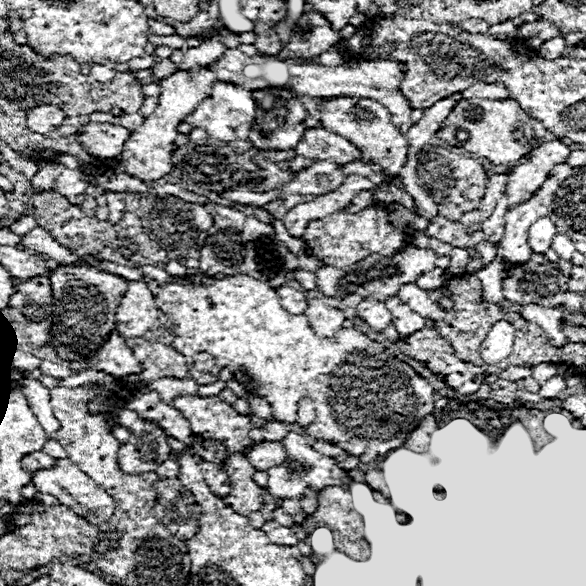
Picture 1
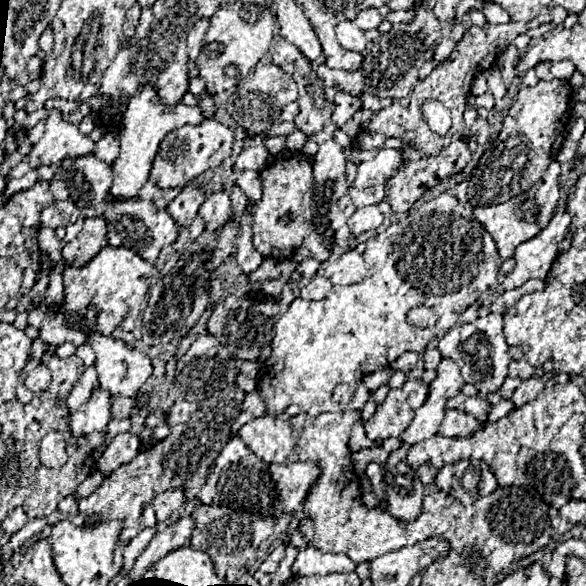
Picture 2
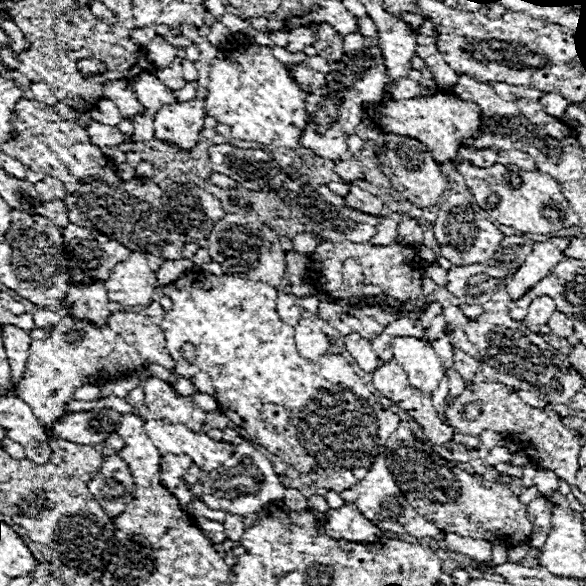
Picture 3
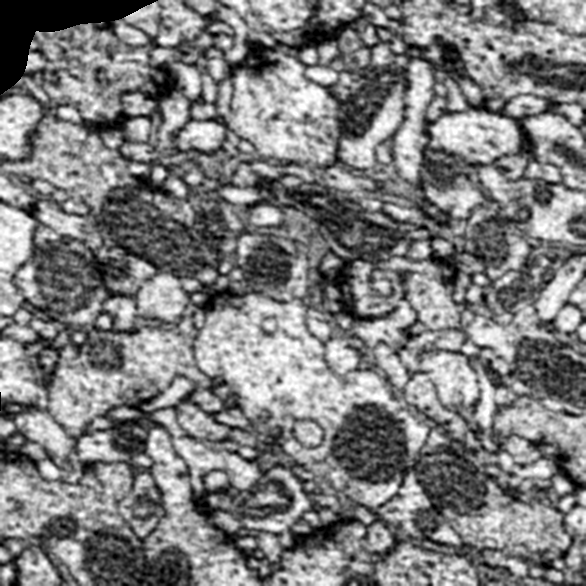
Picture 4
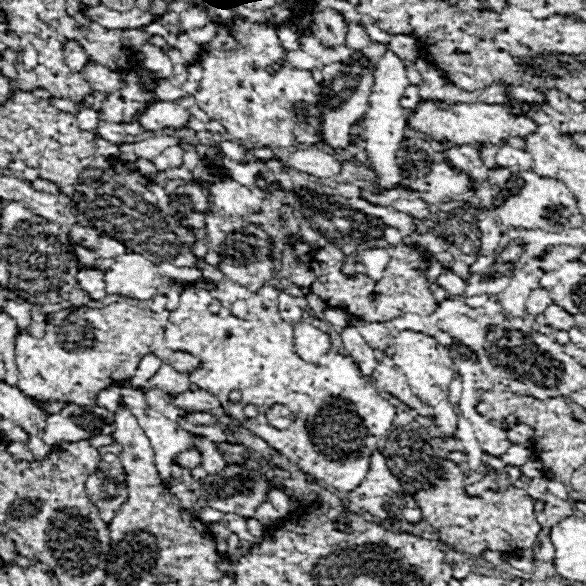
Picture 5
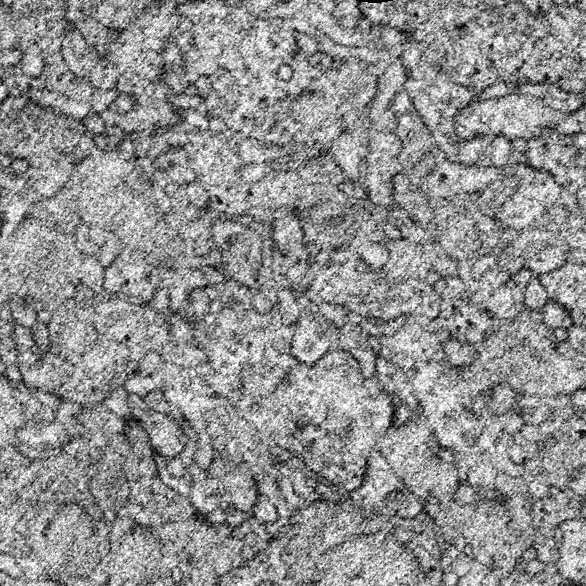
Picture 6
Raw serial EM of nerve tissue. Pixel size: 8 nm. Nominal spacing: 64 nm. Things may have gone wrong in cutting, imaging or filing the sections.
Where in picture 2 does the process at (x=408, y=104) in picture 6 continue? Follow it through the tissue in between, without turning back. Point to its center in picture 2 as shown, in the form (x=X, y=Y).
(x=108, y=149)

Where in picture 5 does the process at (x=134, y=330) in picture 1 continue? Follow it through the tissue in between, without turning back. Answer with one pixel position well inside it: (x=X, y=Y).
(x=132, y=275)

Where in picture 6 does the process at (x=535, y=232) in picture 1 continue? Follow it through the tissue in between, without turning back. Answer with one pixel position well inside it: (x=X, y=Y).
(x=535, y=299)

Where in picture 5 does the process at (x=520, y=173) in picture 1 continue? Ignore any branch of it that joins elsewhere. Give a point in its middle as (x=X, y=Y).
(x=513, y=299)

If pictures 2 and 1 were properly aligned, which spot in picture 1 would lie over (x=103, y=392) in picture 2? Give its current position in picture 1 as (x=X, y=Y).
(x=116, y=139)

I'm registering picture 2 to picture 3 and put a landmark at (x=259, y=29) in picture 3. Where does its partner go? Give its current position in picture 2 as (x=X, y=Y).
(x=33, y=279)

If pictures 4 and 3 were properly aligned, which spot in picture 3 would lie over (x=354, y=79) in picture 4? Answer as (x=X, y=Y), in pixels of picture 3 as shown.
(x=328, y=63)

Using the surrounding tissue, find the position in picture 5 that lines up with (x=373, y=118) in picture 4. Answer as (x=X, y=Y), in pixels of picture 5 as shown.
(x=346, y=103)

